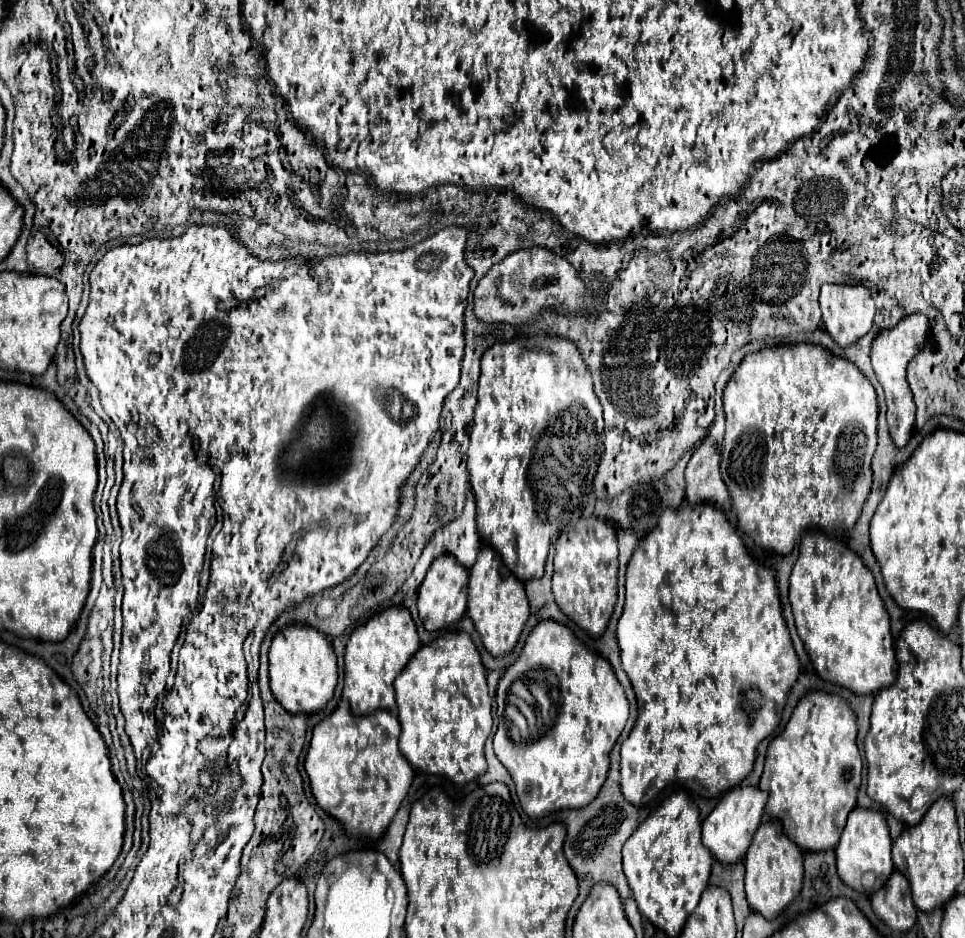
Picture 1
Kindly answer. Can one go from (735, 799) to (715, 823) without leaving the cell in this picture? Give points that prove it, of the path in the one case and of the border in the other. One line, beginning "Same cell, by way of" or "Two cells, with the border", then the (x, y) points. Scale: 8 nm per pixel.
Same cell, by way of (723, 811)

